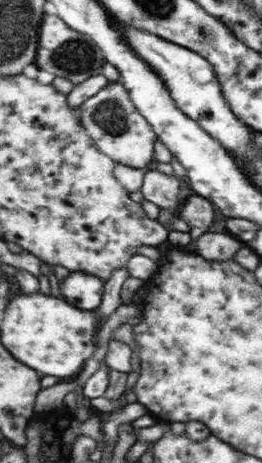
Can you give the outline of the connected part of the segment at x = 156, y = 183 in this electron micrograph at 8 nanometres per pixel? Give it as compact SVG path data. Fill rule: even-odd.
M154 168L148 169L143 175L139 191L155 210L160 208L174 212L180 207L180 187L174 175L160 173Z

